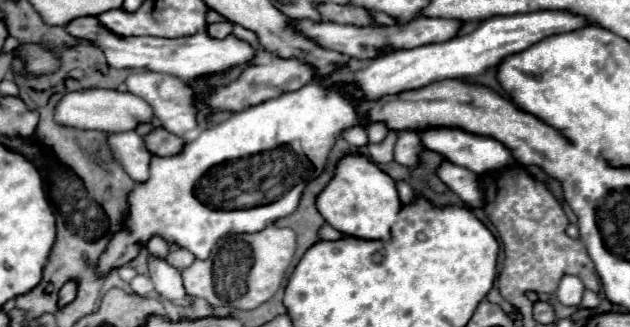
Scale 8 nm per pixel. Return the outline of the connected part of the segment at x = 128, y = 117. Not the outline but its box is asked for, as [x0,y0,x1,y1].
[56,90,154,132]

